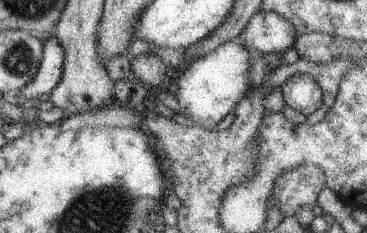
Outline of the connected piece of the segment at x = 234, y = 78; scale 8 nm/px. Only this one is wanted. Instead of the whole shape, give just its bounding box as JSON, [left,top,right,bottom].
[174,38,252,127]

